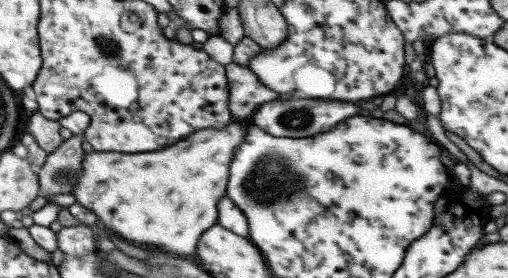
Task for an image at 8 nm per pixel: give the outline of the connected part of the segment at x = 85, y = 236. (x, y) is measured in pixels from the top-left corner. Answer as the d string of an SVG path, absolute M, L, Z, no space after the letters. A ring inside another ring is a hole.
M62 226L56 233L57 248L64 254L80 257L96 251L96 234L88 226Z

